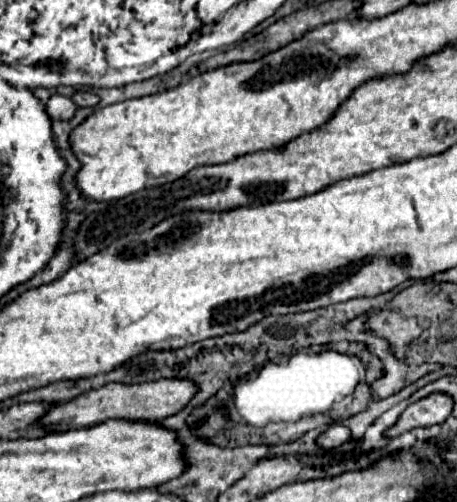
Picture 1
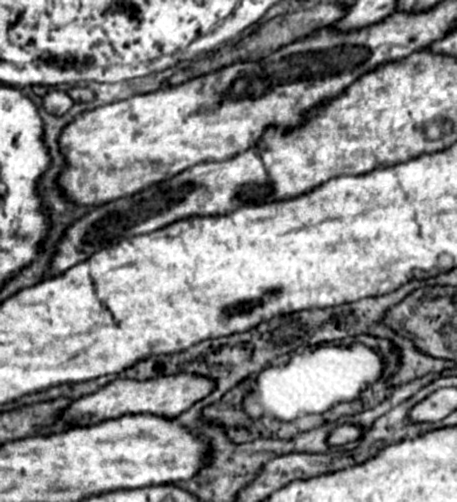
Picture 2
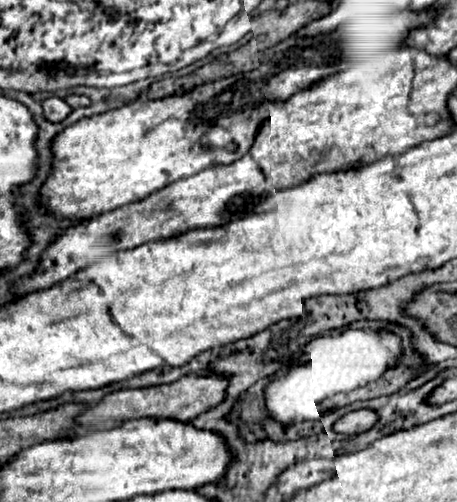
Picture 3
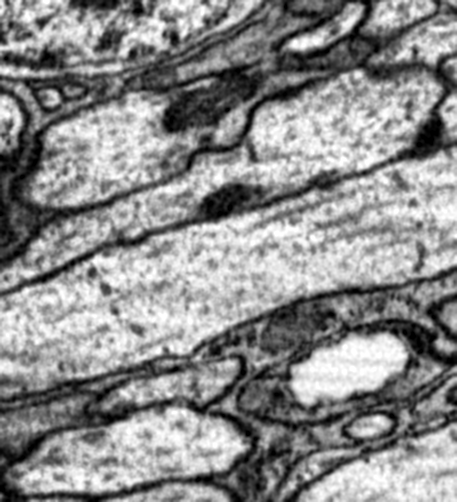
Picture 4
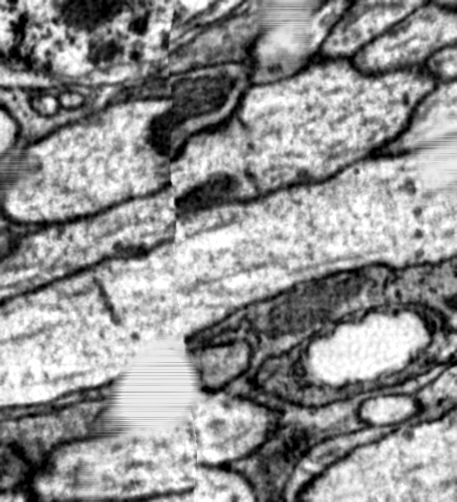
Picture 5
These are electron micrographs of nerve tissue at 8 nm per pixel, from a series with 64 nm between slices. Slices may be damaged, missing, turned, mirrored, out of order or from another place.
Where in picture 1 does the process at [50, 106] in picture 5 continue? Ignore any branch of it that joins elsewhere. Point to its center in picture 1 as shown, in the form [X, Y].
[59, 108]

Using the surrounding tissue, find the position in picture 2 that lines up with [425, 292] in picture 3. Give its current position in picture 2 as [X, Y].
[427, 300]

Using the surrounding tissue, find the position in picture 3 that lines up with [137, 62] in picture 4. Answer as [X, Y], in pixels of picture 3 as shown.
[139, 70]

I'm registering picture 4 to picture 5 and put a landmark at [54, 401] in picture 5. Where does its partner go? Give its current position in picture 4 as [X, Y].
[54, 390]

